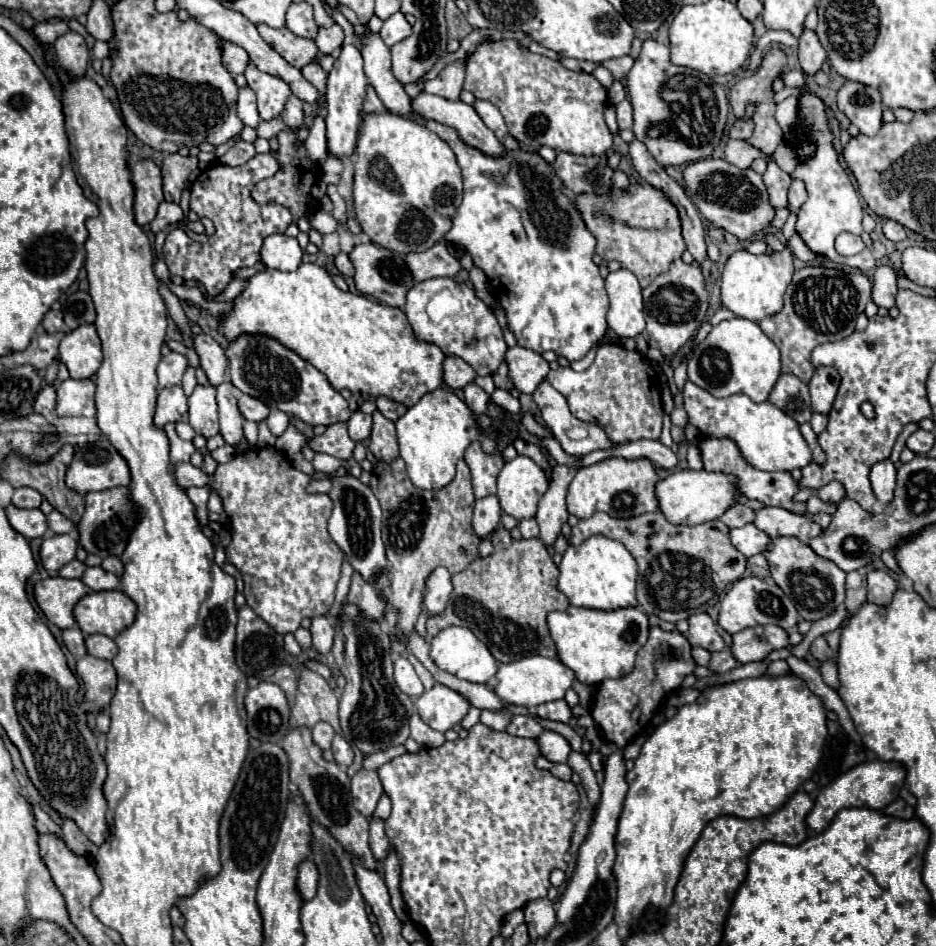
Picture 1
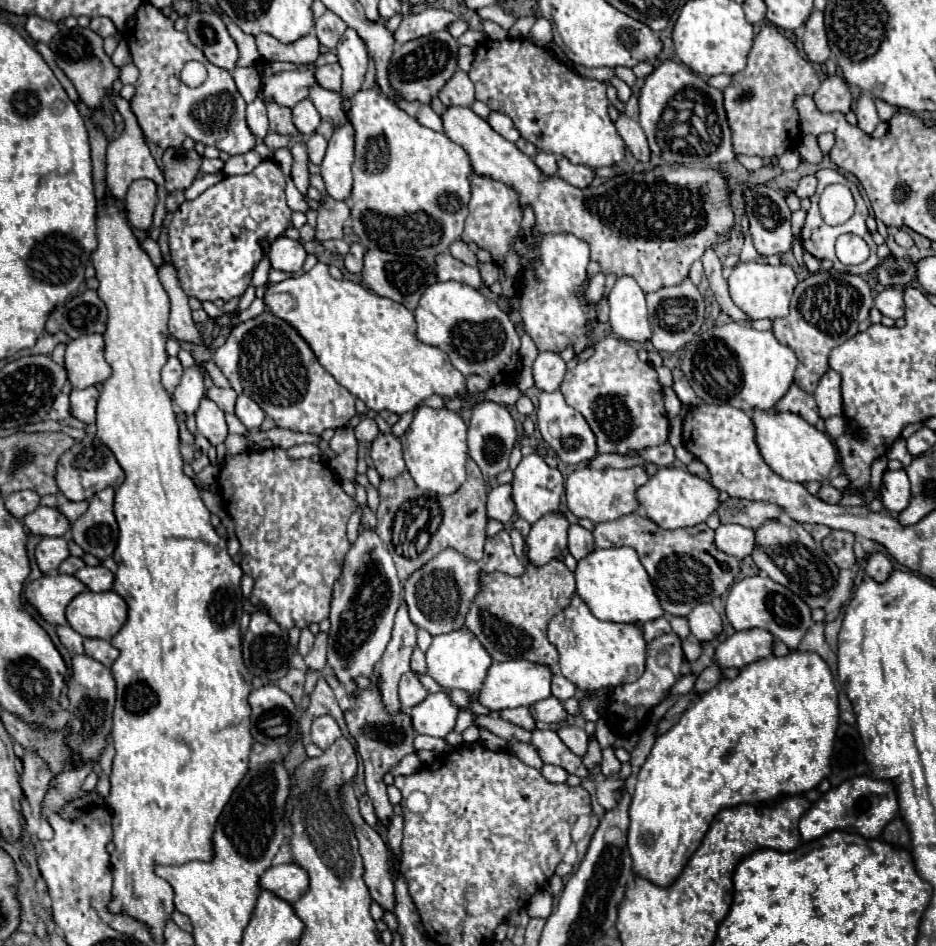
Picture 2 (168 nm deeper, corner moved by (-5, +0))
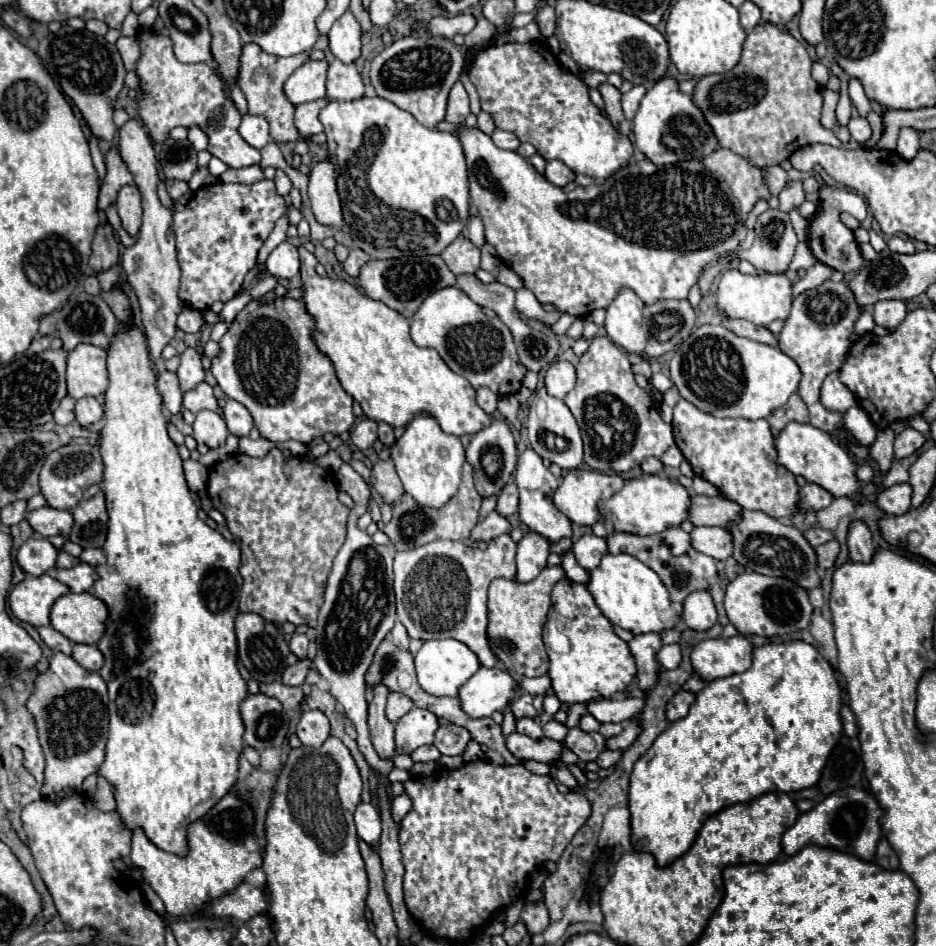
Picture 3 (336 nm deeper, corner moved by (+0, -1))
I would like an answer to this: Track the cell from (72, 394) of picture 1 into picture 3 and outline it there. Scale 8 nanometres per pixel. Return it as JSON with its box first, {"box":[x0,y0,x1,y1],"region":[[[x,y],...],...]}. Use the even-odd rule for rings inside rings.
{"box":[75,397,103,425],"region":[[[83,397],[75,403],[75,419],[81,425],[91,425],[95,421],[101,421],[103,417],[103,405],[95,397]]]}

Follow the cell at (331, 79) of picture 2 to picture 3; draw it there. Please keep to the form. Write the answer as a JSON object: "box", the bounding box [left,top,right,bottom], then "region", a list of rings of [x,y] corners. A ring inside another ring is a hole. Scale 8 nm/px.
{"box":[327,61,365,101],"region":[[[333,61],[327,71],[327,97],[339,101],[351,101],[365,95],[365,85],[355,65],[345,65],[341,61]]]}

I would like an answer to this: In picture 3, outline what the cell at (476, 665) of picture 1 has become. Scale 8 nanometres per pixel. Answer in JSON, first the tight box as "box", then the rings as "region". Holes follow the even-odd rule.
{"box":[415,639,481,697],"region":[[[431,639],[425,641],[419,653],[415,655],[415,667],[417,667],[419,685],[427,693],[443,697],[443,695],[457,695],[457,689],[481,667],[481,663],[477,655],[457,639]]]}

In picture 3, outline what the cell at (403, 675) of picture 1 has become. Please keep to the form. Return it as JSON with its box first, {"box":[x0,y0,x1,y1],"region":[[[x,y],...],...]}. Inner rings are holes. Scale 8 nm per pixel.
{"box":[387,693,413,721],"region":[[[389,693],[389,697],[387,697],[387,717],[391,721],[401,719],[411,707],[413,707],[413,701],[409,701],[409,697],[405,697],[403,693]]]}

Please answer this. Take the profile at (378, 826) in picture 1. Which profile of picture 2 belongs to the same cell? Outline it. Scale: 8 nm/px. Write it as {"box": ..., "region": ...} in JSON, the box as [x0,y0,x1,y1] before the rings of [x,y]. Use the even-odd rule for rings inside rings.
{"box":[346,688,414,822],"region":[[[378,688],[360,690],[354,700],[356,700],[356,710],[346,712],[346,726],[348,726],[348,732],[352,734],[352,738],[356,740],[358,754],[362,756],[362,762],[364,762],[366,788],[368,788],[366,794],[372,798],[378,818],[382,822],[388,822],[392,816],[392,804],[388,802],[386,784],[382,782],[382,778],[384,778],[384,774],[390,772],[390,768],[398,766],[398,762],[406,754],[414,752],[414,746],[412,746],[414,730],[412,730],[408,714],[400,712],[398,716],[386,716],[386,712],[382,712],[382,700],[378,700]]]}

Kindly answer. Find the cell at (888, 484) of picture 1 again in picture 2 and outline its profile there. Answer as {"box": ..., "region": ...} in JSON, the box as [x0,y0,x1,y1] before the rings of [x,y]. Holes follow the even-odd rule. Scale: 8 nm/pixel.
{"box":[882,470,910,514],"region":[[[886,470],[882,478],[882,502],[884,508],[900,514],[910,504],[910,480],[904,470]]]}

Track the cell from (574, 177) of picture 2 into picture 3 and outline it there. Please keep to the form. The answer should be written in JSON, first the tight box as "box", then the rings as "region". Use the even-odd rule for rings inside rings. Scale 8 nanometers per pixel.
{"box":[545,161,575,187],"region":[[[549,161],[545,169],[545,177],[557,187],[565,187],[567,183],[575,181],[575,173],[561,161]]]}

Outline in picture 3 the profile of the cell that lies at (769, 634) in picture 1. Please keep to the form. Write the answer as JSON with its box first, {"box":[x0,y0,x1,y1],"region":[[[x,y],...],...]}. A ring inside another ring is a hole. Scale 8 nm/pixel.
{"box":[691,635,753,681],"region":[[[743,635],[731,639],[705,639],[693,649],[691,663],[705,681],[713,681],[749,669],[753,649],[751,639]]]}

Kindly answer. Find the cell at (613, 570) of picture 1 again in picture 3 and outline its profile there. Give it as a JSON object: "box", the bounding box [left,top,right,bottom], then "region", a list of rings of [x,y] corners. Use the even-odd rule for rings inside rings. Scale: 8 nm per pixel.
{"box":[585,553,679,635],"region":[[[607,553],[603,555],[599,567],[587,573],[589,573],[589,581],[585,587],[597,601],[597,607],[601,609],[601,613],[613,625],[629,629],[635,635],[651,633],[651,631],[661,633],[663,629],[677,625],[679,617],[671,615],[671,601],[665,585],[661,583],[657,573],[651,571],[647,565],[643,565],[639,559],[627,553],[619,553],[619,555]]]}

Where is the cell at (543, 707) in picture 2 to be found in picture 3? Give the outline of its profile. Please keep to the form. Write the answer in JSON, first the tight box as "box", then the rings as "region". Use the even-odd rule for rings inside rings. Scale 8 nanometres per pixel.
{"box":[511,693,539,719],"region":[[[521,693],[521,695],[517,695],[513,701],[511,701],[511,711],[513,711],[513,715],[515,717],[531,717],[531,719],[535,719],[539,713],[537,713],[537,709],[533,707],[533,695],[529,695],[529,693]]]}

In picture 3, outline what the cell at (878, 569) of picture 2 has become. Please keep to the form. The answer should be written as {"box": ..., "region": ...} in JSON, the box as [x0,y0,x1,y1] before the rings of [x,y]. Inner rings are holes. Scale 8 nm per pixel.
{"box":[847,521,877,563],"region":[[[861,521],[853,523],[849,527],[847,543],[849,543],[849,555],[853,561],[857,561],[857,563],[873,561],[873,553],[877,551],[877,547],[873,545],[871,531],[867,529],[867,525],[863,525]]]}

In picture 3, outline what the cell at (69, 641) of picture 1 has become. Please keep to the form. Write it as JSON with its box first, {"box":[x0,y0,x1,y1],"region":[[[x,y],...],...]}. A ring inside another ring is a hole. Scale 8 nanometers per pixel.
{"box":[37,627,73,655],"region":[[[37,627],[37,631],[39,631],[39,635],[41,635],[41,639],[45,641],[47,647],[51,647],[53,651],[61,651],[65,655],[71,655],[73,643],[65,635],[55,631],[53,627]]]}

